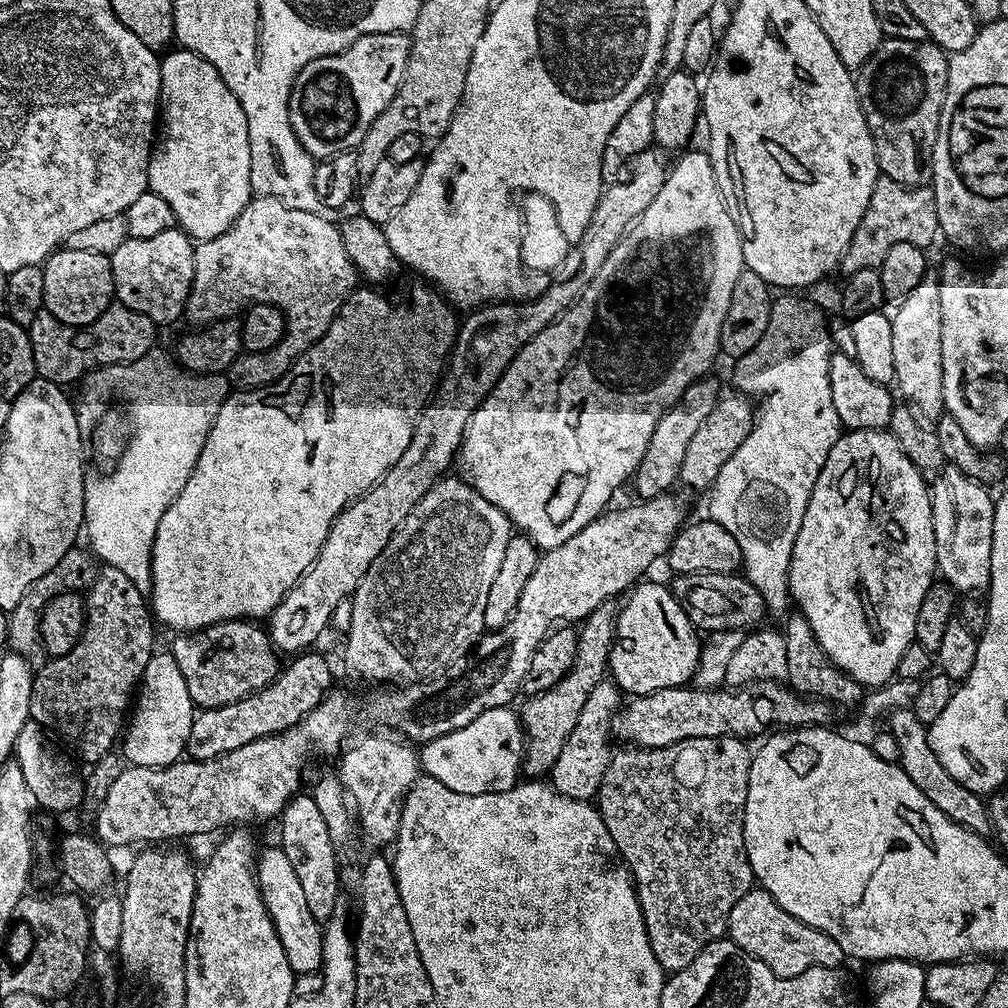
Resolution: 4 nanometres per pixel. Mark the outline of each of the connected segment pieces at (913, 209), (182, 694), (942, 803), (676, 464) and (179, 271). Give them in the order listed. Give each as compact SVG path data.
M881 178L876 181L866 214L862 214L862 222L858 222L858 230L854 230L854 238L850 238L850 246L846 246L844 256L840 259L839 271L849 277L858 270L879 269L882 258L886 258L886 253L898 246L898 242L910 242L910 246L931 249L931 244L938 240L939 230L936 199L931 187L908 188Z
M153 651L150 662L146 662L138 695L122 736L123 759L129 765L147 768L164 768L167 764L175 764L185 755L188 747L193 715L190 690L186 690L186 678L182 678L178 662L174 662L171 651Z
M911 706L896 708L889 712L886 723L888 723L886 724L887 731L892 732L894 738L898 738L899 765L904 769L906 778L910 778L910 782L914 782L914 786L918 786L918 790L922 790L922 794L926 794L926 798L930 798L930 802L934 802L934 806L938 806L938 810L942 810L951 820L958 822L971 832L987 833L990 828L987 803L982 799L981 793L966 790L966 786L950 778L942 762L938 762L938 754L930 750L928 725L921 722Z
M701 378L686 386L686 390L676 399L675 404L664 412L656 424L654 433L650 436L650 443L642 456L642 462L636 468L636 475L632 479L632 487L634 486L639 499L660 496L664 492L671 491L679 481L686 448L690 446L695 431L702 426L702 422L722 396L719 382L708 379Z
M179 227L166 230L166 234L157 234L155 238L127 238L110 256L115 299L130 306L130 310L138 310L138 314L146 314L157 326L174 323L186 312L195 257L193 241Z

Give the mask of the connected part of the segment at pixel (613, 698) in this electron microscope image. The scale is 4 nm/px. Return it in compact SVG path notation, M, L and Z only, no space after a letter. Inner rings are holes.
M605 678L590 690L590 698L586 698L586 706L582 706L582 715L578 717L578 726L574 726L570 738L566 738L566 746L562 746L562 754L558 754L558 762L552 767L550 783L553 788L575 800L591 801L595 797L612 760L612 722L621 707L622 693L611 679Z

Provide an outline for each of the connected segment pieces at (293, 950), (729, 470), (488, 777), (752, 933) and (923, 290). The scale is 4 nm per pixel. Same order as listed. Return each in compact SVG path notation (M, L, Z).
M273 846L259 853L256 862L256 882L264 905L268 907L270 918L274 922L274 930L282 942L282 950L286 950L286 962L290 962L293 973L310 974L320 970L322 962L321 921L310 914L306 903L306 894L298 883L298 874L294 874L294 866L290 866L290 858L286 858L283 848Z
M780 294L772 301L772 313L770 314L770 322L766 326L766 334L762 334L762 342L758 342L758 346L754 350L750 350L750 354L739 357L735 361L736 364L736 384L735 386L741 393L747 394L749 397L765 396L764 413L759 413L758 419L753 427L751 439L747 444L738 446L738 450L734 450L734 454L730 458L730 462L726 462L726 466L722 466L722 470L718 474L718 478L712 483L708 500L707 515L722 526L726 526L726 530L730 530L730 534L734 534L734 538L738 538L738 546L742 550L742 572L745 577L751 578L752 585L760 591L764 599L765 609L769 613L784 612L787 613L790 608L790 593L788 591L788 567L792 561L792 551L794 550L794 538L796 537L796 528L802 526L802 514L806 514L806 506L810 502L810 494L814 490L814 482L818 482L818 474L822 470L822 466L826 462L826 458L830 454L830 450L834 446L834 442L838 442L838 438L842 435L842 425L838 418L838 410L834 410L834 398L830 390L830 364L832 362L833 344L829 336L829 321L824 320L824 312L812 300L803 300L800 294Z
M511 707L486 710L478 714L474 722L427 741L418 755L423 775L434 777L442 786L450 786L450 790L482 794L505 792L516 787L522 776L524 728Z
M753 886L734 902L726 936L754 958L766 962L766 966L782 978L797 976L811 968L839 968L846 960L842 946L838 946L834 938L788 914L765 888L759 886Z
M926 274L905 300L895 305L891 313L894 330L894 384L901 397L918 406L922 414L939 418L946 412L942 394L942 302L940 280Z

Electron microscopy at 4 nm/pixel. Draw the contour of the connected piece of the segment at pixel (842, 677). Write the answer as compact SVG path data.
M792 614L782 625L782 633L786 640L786 657L788 675L786 683L793 691L799 692L805 698L813 700L827 700L833 706L841 704L844 708L852 708L861 703L866 695L864 685L858 683L852 676L848 676L843 669L836 667L825 654L818 638L814 638L814 630L805 622L804 617Z

